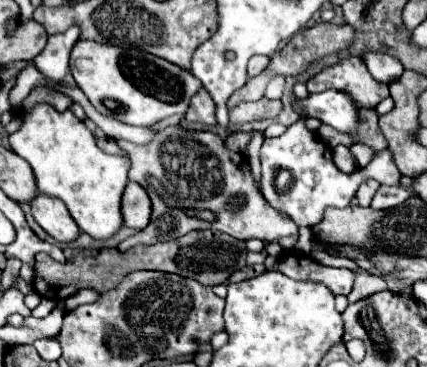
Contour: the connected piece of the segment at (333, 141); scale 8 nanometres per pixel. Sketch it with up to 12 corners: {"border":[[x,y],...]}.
{"border":[[326,124],[318,135],[331,148],[351,147],[355,143],[349,135]]}

